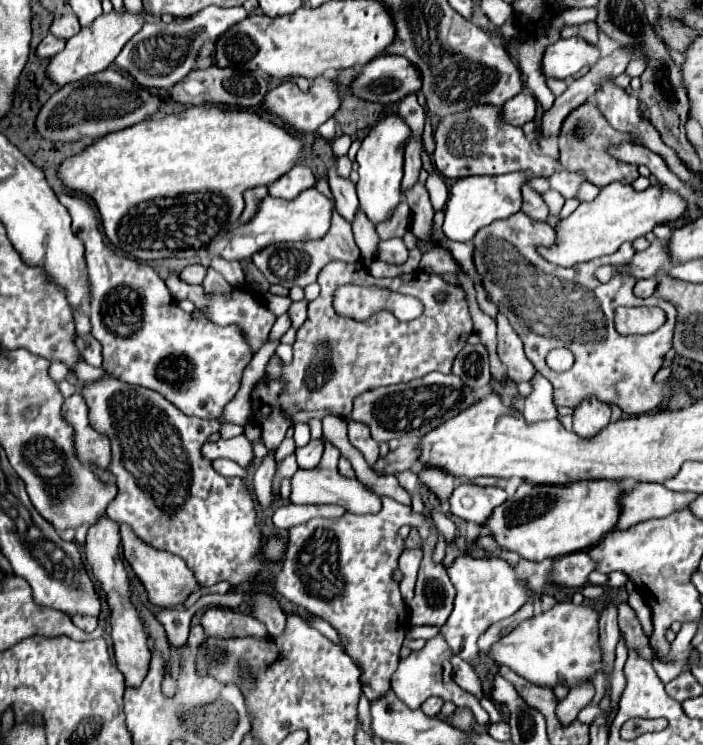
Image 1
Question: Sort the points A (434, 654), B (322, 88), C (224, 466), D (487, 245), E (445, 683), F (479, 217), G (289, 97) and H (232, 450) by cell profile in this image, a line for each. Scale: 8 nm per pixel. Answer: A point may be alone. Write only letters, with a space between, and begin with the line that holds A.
A E
B G
C
D
F
H

